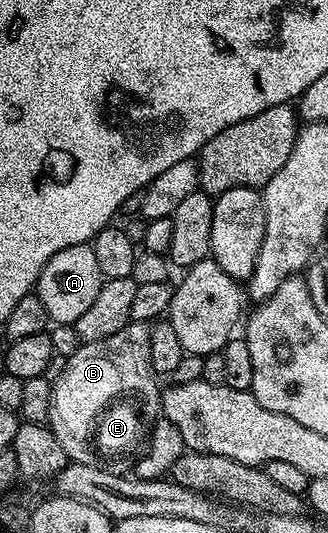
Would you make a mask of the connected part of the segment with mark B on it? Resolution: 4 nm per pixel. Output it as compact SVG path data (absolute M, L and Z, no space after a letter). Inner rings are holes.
M131 321L121 331L109 335L109 339L88 341L80 344L79 350L67 358L67 366L60 381L54 382L51 395L51 430L57 435L57 443L67 454L77 454L81 463L87 464L93 455L85 451L83 437L90 432L91 417L111 393L120 389L121 379L126 376L126 367L138 364L144 378L156 376L149 365L149 335L151 325L146 321Z

